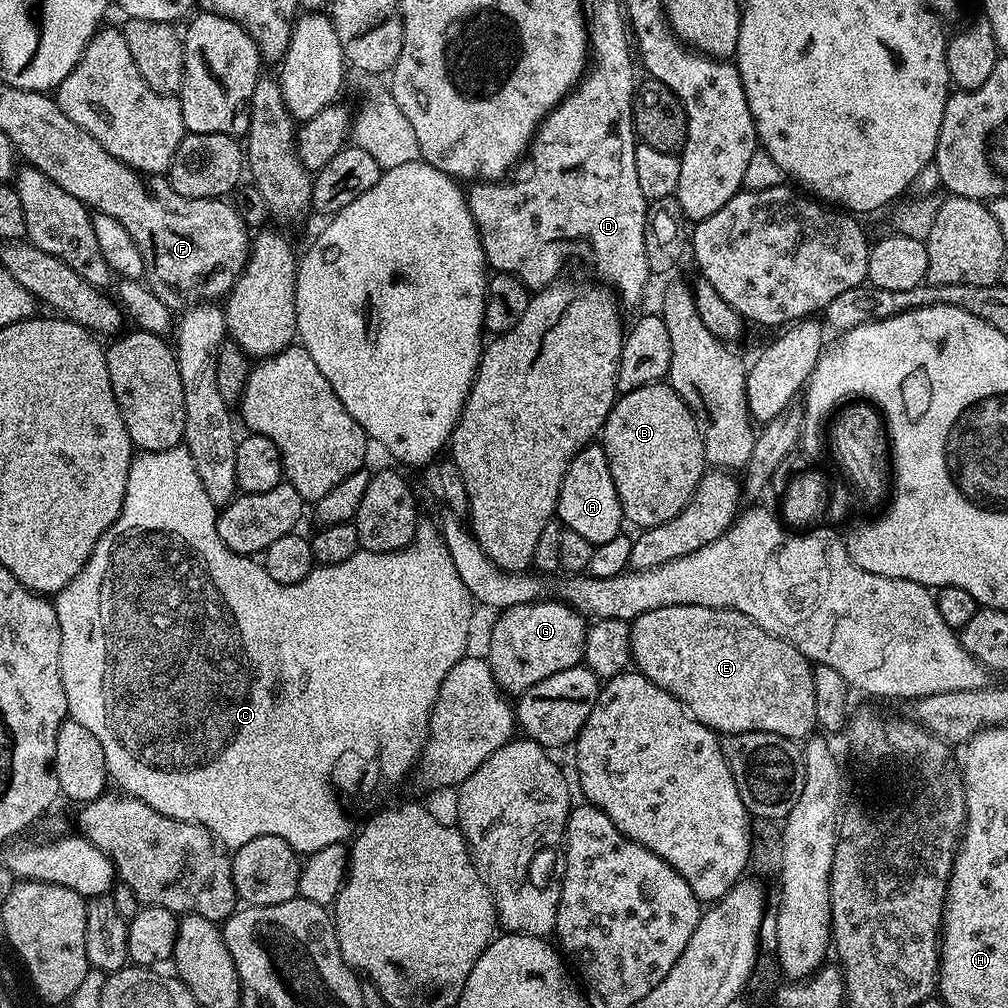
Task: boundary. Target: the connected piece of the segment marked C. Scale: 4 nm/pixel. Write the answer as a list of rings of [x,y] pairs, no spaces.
[[[181,446],[170,450],[162,450],[161,452],[140,452],[133,459],[128,471],[122,510],[118,514],[118,518],[104,531],[102,538],[98,538],[98,542],[94,546],[86,566],[82,566],[80,573],[61,592],[55,593],[54,596],[60,637],[62,638],[60,677],[62,678],[62,686],[68,703],[68,716],[82,726],[86,726],[86,730],[90,730],[90,734],[94,734],[94,738],[98,738],[99,744],[102,745],[102,754],[106,754],[109,777],[114,781],[114,784],[120,787],[117,789],[121,793],[133,796],[135,800],[146,802],[146,806],[150,806],[163,816],[169,816],[182,822],[202,825],[211,836],[216,837],[217,841],[225,849],[235,850],[241,848],[246,846],[246,842],[251,842],[253,838],[262,838],[263,836],[282,838],[297,854],[311,854],[322,850],[322,846],[344,844],[353,835],[354,827],[352,828],[352,820],[348,817],[347,810],[344,809],[343,798],[345,799],[345,797],[342,795],[341,789],[337,788],[330,778],[332,764],[336,764],[336,756],[368,756],[368,760],[372,760],[372,768],[384,768],[384,776],[392,776],[392,780],[396,785],[401,783],[401,780],[396,777],[396,772],[401,772],[404,777],[407,777],[413,771],[414,765],[410,763],[410,756],[404,756],[404,754],[410,752],[412,746],[418,746],[418,742],[414,744],[414,738],[418,740],[420,736],[422,738],[428,737],[430,714],[432,713],[434,702],[438,698],[438,690],[442,686],[442,678],[446,678],[446,674],[450,674],[450,666],[454,666],[454,662],[461,660],[469,651],[468,635],[472,632],[474,601],[471,594],[466,590],[466,586],[462,583],[462,578],[458,578],[458,570],[454,570],[454,562],[450,562],[450,552],[446,550],[444,539],[440,537],[439,527],[435,523],[417,523],[416,536],[411,544],[403,548],[401,552],[365,552],[361,550],[355,552],[350,558],[346,558],[346,562],[321,564],[313,567],[312,572],[306,574],[306,578],[302,582],[283,584],[282,582],[274,582],[274,578],[270,578],[270,574],[266,574],[263,563],[259,559],[240,556],[237,552],[225,546],[222,538],[218,538],[218,530],[216,529],[217,515],[218,506],[214,502],[210,502],[210,494],[206,494],[206,486],[202,486],[202,478],[198,478],[198,470],[194,466],[194,458],[188,453],[187,447]]]

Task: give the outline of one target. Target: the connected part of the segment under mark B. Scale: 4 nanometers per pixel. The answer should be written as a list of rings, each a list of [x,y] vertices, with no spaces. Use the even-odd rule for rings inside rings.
[[[668,382],[647,384],[617,395],[602,429],[602,443],[625,521],[629,525],[637,524],[640,530],[662,526],[662,522],[670,522],[670,518],[678,515],[690,502],[706,471],[703,440],[696,415]]]

